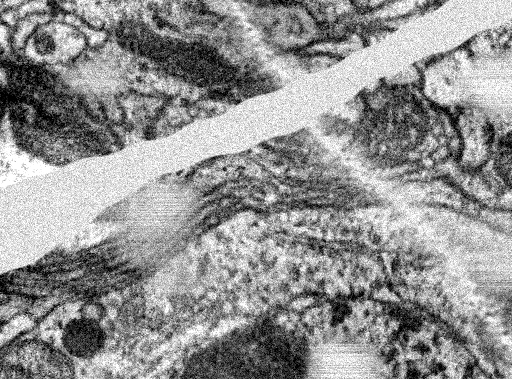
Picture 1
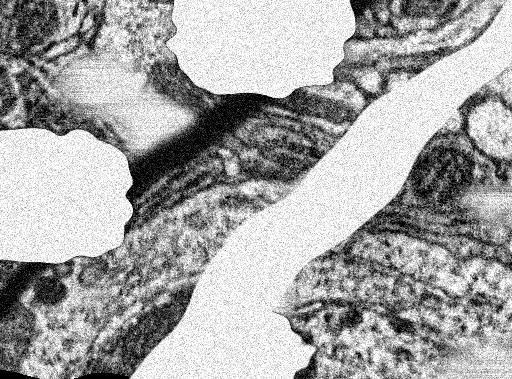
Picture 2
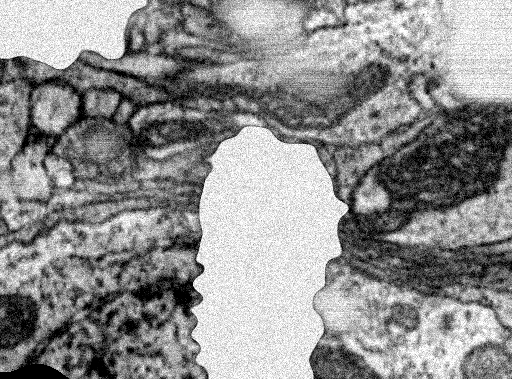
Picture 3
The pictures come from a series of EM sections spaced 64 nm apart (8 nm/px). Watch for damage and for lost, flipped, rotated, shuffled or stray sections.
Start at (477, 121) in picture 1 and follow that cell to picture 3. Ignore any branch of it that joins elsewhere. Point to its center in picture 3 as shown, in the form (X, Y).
(28, 180)

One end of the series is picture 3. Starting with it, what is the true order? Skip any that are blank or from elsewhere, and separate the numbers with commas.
3, 2, 1

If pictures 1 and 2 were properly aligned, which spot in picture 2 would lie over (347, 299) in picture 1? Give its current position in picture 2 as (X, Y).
(362, 309)

